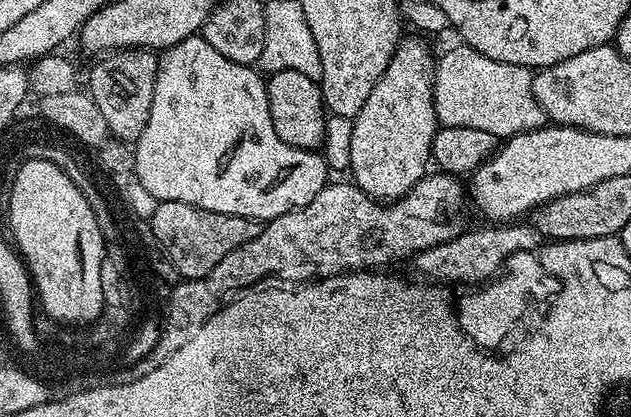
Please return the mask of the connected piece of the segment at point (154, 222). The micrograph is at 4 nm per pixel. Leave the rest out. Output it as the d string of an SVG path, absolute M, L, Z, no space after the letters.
M164 200L156 206L149 224L152 234L167 259L174 264L179 277L195 280L208 274L208 270L212 270L216 262L224 262L224 258L228 258L232 250L244 246L244 242L252 242L252 238L260 234L263 221L240 218L240 214L216 214L212 210L188 206L188 202Z

